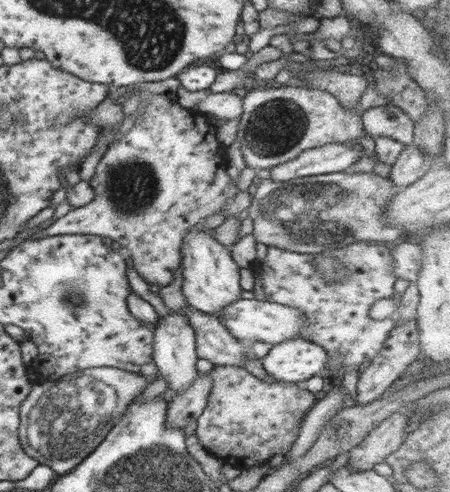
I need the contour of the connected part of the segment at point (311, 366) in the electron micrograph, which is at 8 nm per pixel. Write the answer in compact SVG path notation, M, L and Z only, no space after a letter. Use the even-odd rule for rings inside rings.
M307 340L275 344L261 360L264 370L276 381L298 384L318 375L329 362L327 350Z

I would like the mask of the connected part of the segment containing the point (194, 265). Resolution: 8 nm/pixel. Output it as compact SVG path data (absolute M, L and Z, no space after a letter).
M203 221L196 223L184 235L181 244L182 268L182 292L186 296L186 304L204 313L213 312L221 315L221 308L229 307L230 304L242 299L242 288L240 287L240 267L231 251L226 246L214 239L214 229L202 230Z

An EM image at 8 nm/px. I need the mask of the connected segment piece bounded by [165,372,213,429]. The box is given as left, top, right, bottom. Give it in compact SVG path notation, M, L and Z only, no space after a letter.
M198 372L188 388L179 392L178 396L170 396L166 408L166 426L182 429L191 420L197 420L205 410L212 387L211 375Z

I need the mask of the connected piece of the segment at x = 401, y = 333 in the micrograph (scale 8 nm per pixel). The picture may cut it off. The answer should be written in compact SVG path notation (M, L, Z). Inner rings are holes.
M411 319L408 322L398 323L394 330L390 332L388 340L385 342L385 347L369 361L367 369L362 369L357 382L357 397L355 402L357 405L370 404L377 399L382 398L386 389L399 378L410 366L412 360L416 360L420 354L420 340L418 340L418 326L416 320Z

